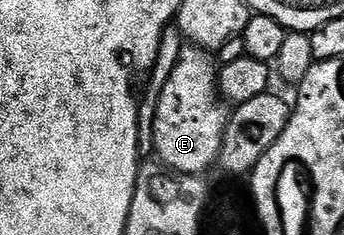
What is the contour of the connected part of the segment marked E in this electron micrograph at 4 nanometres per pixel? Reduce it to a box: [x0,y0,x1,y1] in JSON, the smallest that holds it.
[154,45,229,175]

